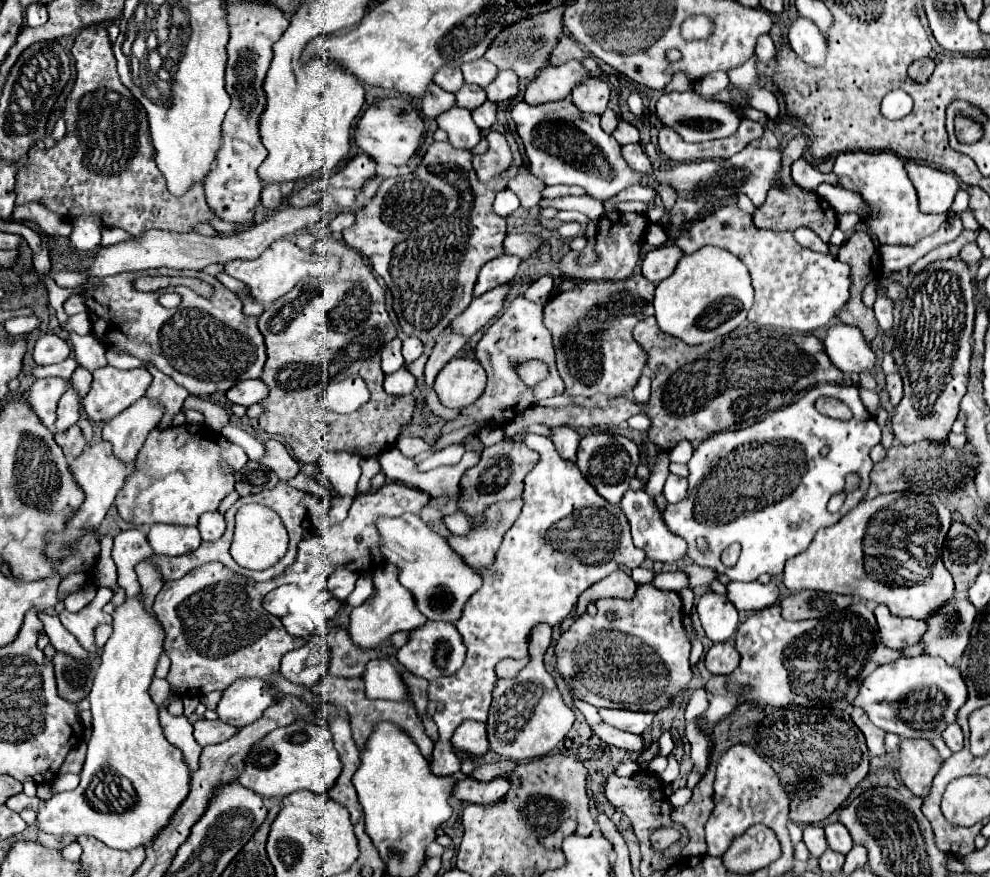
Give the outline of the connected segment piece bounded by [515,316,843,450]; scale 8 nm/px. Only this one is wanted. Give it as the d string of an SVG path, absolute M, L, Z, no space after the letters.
M653 316L641 320L633 330L635 341L643 347L647 354L647 366L653 370L653 380L655 386L651 390L651 398L647 404L637 404L633 398L627 396L613 396L611 398L611 406L609 408L591 408L591 406L569 406L570 412L567 410L557 410L555 416L549 414L549 408L527 408L521 416L515 418L517 424L529 426L529 424L547 424L547 426L559 426L559 424L567 424L573 428L579 426L617 426L621 422L625 422L627 418L635 416L637 412L643 412L649 420L651 420L651 428L649 428L649 440L659 446L661 450L671 450L677 442L681 440L705 440L715 432L721 430L739 430L743 426L749 424L749 418L753 414L767 414L773 412L793 400L797 400L797 396L807 390L813 388L815 384L823 384L823 382L843 382L843 372L837 370L827 354L823 354L823 344L819 338L815 336L803 336L803 334L793 334L793 332L785 332L785 330L775 330L775 328L767 328L767 326L759 326L759 324L747 324L741 326L739 330L733 330L731 334L723 336L723 338L715 338L715 342L703 344L703 346L687 346L683 342L679 342L677 338L671 338L667 334L663 334L657 328L657 322Z

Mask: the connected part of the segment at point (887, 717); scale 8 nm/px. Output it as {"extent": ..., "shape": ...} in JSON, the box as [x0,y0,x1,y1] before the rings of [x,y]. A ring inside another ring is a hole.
{"extent":[851,656,967,740],"shape":[[[915,656],[915,658],[899,658],[891,664],[885,664],[885,666],[879,666],[877,670],[873,670],[863,680],[851,706],[863,708],[865,714],[869,716],[869,720],[885,732],[893,732],[901,738],[931,740],[931,738],[939,738],[941,732],[951,722],[955,722],[955,710],[959,710],[959,706],[963,706],[965,698],[967,698],[967,686],[955,666],[947,666],[943,662],[943,658]],[[911,702],[915,702],[913,708],[909,706]],[[921,704],[925,708],[925,712],[923,712],[925,720],[923,720],[923,726],[917,724],[917,728],[915,728],[915,722],[911,716],[917,712],[917,708]],[[905,706],[911,716],[903,716]]]}

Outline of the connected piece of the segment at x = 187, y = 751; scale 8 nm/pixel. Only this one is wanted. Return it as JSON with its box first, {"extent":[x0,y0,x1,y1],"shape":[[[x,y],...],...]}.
{"extent":[159,688,201,772],"shape":[[[171,688],[171,694],[169,694],[167,704],[161,706],[161,710],[159,710],[159,718],[161,718],[161,726],[163,726],[163,730],[165,730],[165,736],[169,738],[169,742],[171,742],[173,746],[177,746],[177,748],[185,754],[187,766],[195,772],[195,770],[199,770],[201,746],[195,742],[193,734],[189,734],[189,720],[187,720],[185,716],[175,718],[175,716],[171,716],[171,714],[167,712],[169,704],[177,700],[177,694],[179,694],[179,692],[177,692],[175,688]]]}

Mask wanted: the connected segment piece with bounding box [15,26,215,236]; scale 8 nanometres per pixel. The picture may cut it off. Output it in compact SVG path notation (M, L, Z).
M103 26L83 28L71 46L71 54L75 58L77 74L75 74L75 82L65 100L65 110L63 110L63 118L67 122L67 134L53 148L29 150L27 162L17 170L17 184L15 184L17 202L15 204L23 206L35 200L39 204L45 204L53 212L57 212L67 222L79 218L81 214L97 214L103 218L103 222L109 228L121 226L121 230L133 236L139 236L143 234L143 230L151 230L151 228L191 232L197 224L201 222L209 224L211 220L215 220L215 212L205 202L201 182L195 182L183 196L173 196L167 190L165 178L155 164L155 148L149 136L147 112L143 110L141 102L119 80L107 30Z

